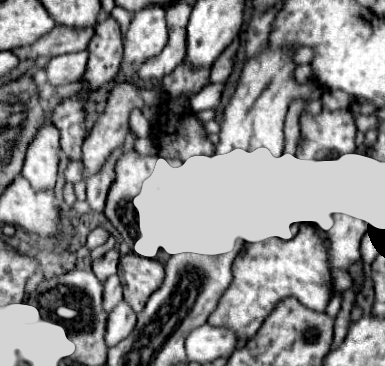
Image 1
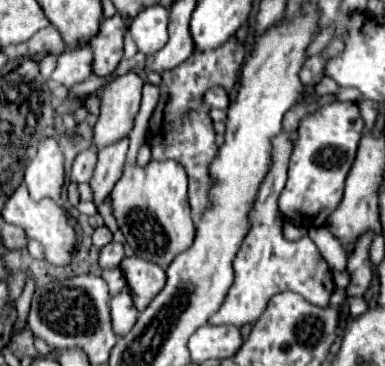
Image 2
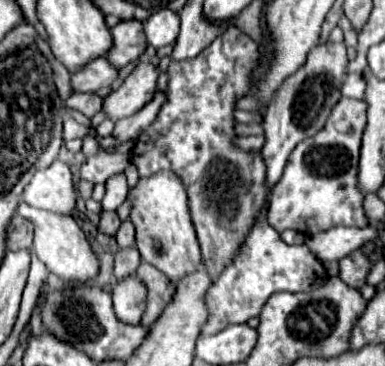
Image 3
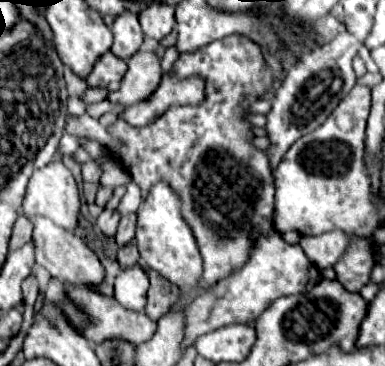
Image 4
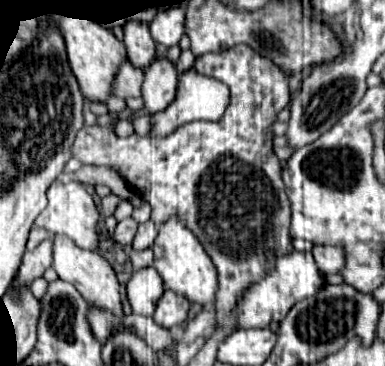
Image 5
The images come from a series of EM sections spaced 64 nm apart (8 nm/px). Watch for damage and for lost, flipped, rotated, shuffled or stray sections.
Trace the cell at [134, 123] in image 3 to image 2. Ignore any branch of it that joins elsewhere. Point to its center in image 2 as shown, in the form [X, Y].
[112, 159]

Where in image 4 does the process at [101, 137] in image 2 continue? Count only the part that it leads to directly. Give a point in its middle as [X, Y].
[144, 74]

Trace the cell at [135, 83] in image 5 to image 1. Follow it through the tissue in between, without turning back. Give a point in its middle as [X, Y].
[67, 69]

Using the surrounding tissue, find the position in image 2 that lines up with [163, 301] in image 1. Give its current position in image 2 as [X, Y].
[163, 301]

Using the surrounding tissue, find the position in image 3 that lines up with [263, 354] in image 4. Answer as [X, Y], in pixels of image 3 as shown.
[268, 352]

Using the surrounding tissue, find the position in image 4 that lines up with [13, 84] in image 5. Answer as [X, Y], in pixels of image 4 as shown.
[1, 73]

